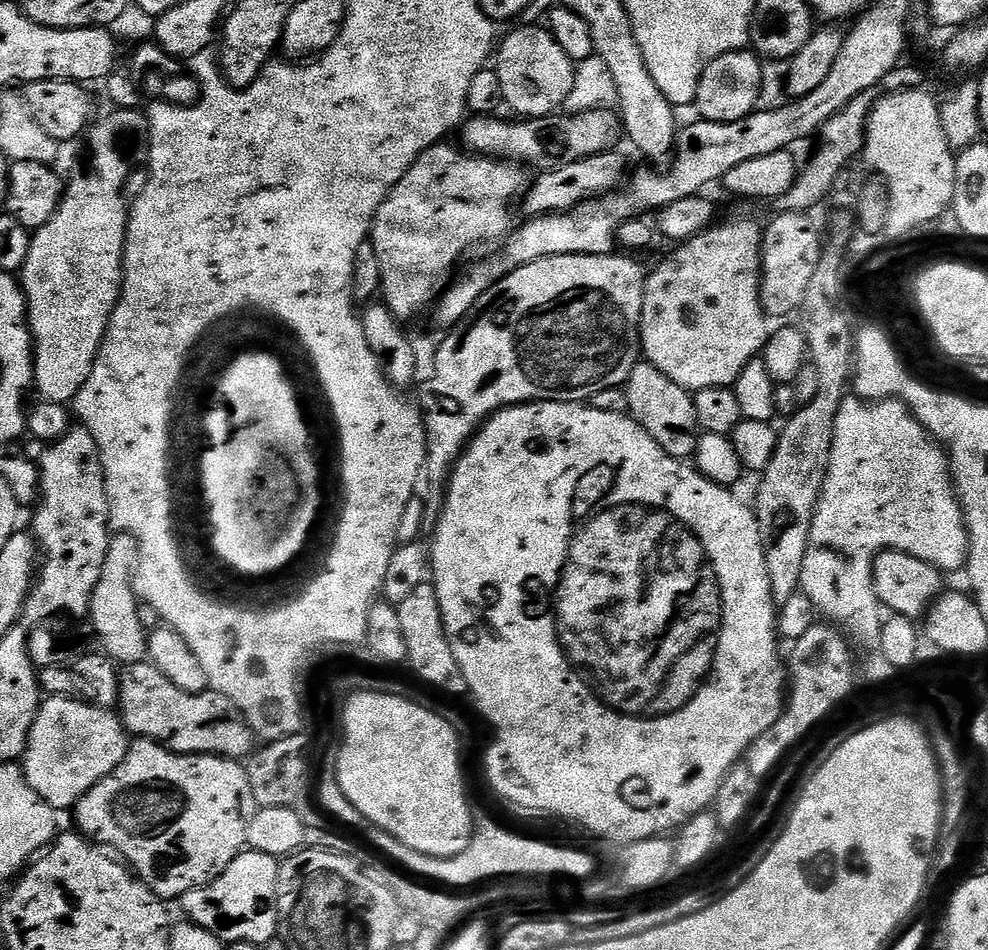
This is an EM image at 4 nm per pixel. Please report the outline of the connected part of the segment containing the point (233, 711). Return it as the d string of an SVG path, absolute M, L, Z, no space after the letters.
M151 662L130 664L120 672L118 715L133 737L154 740L180 756L221 756L243 761L254 751L252 728L230 698L211 690L186 694Z

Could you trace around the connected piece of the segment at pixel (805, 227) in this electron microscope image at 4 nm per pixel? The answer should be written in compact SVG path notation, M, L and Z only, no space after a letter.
M777 212L772 216L773 220L763 229L764 242L760 249L760 300L764 308L764 314L768 318L774 316L788 316L797 311L800 303L809 288L810 278L817 269L822 247L822 232L816 229L816 224L811 220L812 216L807 212Z

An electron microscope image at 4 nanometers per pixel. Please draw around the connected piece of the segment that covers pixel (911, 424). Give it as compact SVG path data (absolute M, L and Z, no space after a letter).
M848 394L834 422L828 472L813 514L799 591L814 602L817 613L825 621L847 630L853 637L856 635L864 644L875 645L880 639L881 621L860 617L860 587L871 585L876 555L889 550L922 558L944 574L959 568L961 571L968 559L964 512L956 497L956 485L952 483L947 451L928 435L911 410L898 400L865 402L855 394Z

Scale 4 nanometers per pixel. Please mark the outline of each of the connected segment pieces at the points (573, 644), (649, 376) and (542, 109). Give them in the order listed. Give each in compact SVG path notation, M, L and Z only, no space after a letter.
M628 504L605 508L595 513L583 527L572 537L572 544L568 547L568 561L560 571L560 584L554 593L556 634L560 647L564 649L564 654L573 668L588 681L596 695L616 711L623 712L626 716L651 718L682 710L682 706L692 701L694 694L708 678L714 655L714 637L720 631L720 618L724 611L724 603L720 597L720 584L716 580L715 570L708 563L708 551L681 520L674 518L663 508L651 508L647 504L640 504L640 510L636 510L636 504L630 504L630 512L628 512Z
M647 362L634 366L623 390L628 399L628 415L640 423L642 430L646 430L646 434L650 434L650 438L654 438L654 442L666 450L666 454L683 461L695 457L700 423L694 410L693 393L678 386L678 382L670 382L662 370Z
M544 26L516 28L505 40L503 37L499 41L498 51L494 56L494 67L498 79L502 81L504 104L512 107L516 111L513 113L520 118L539 118L559 113L566 102L566 94L570 94L570 86L574 86L576 64L563 52L562 46L558 46L558 42L554 42L552 33Z

